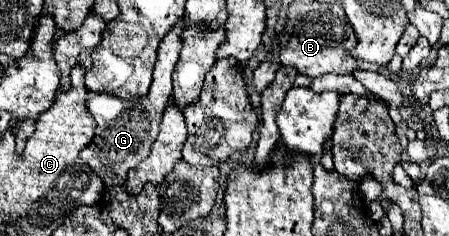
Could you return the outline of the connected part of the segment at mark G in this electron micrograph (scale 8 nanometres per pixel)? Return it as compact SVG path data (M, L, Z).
M185 18L179 20L179 24L175 24L175 28L159 44L159 56L157 56L157 64L153 72L153 82L151 82L149 94L143 96L141 100L119 100L113 96L89 92L87 108L97 120L97 130L95 130L91 144L81 152L81 160L91 162L91 168L99 176L111 176L109 186L123 184L123 176L127 176L131 168L135 168L143 158L149 156L151 144L155 142L155 136L159 132L163 108L171 102L171 92L173 92L171 74L173 74L173 68L179 60L179 52L183 46L183 38L181 38L183 30L185 30Z

